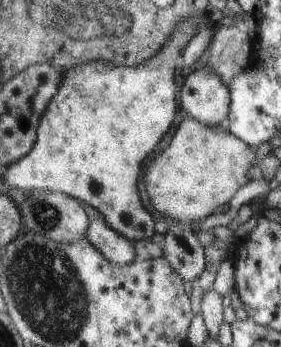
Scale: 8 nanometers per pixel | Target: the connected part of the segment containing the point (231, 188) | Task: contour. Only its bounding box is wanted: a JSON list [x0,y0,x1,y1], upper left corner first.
[144,116,257,223]

